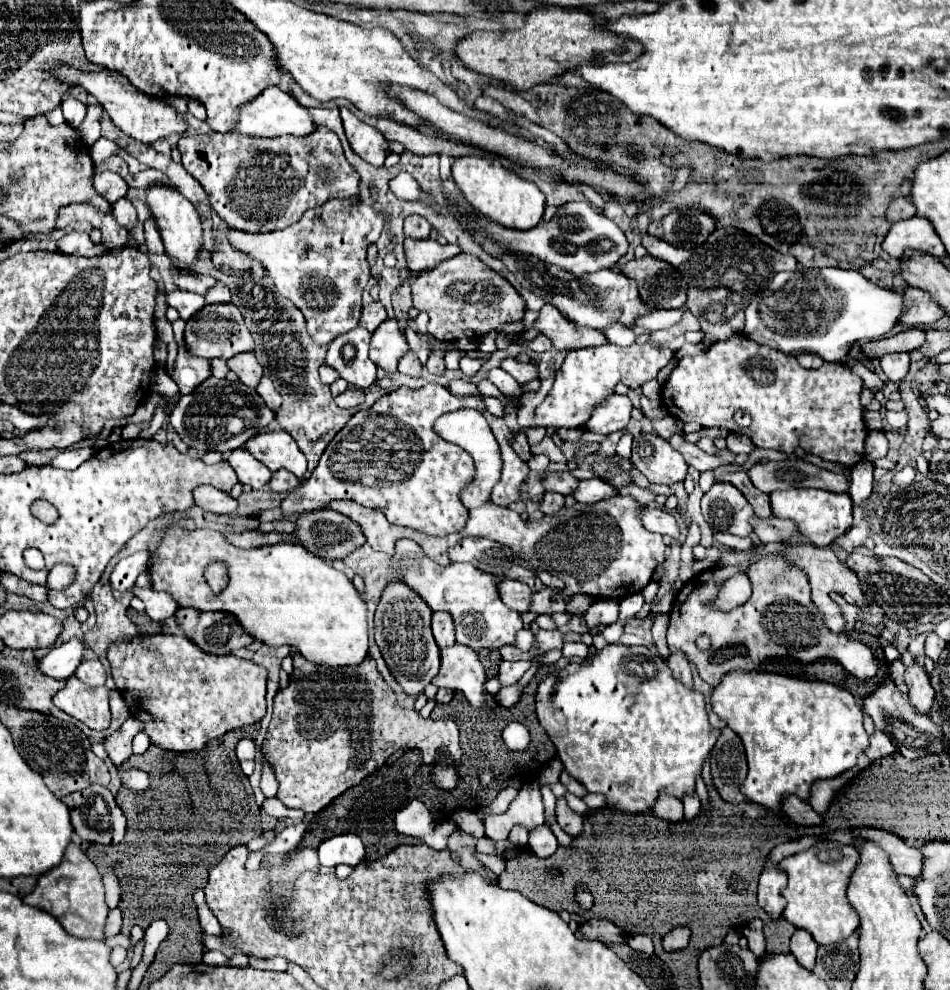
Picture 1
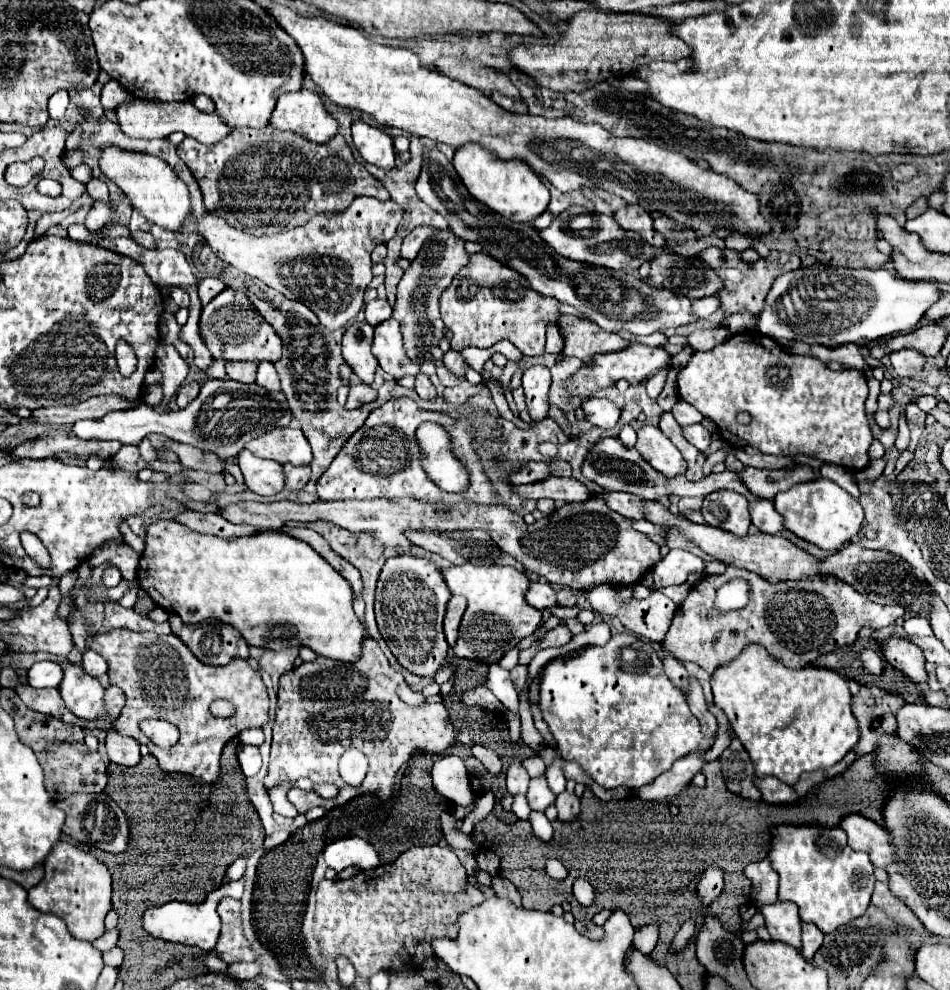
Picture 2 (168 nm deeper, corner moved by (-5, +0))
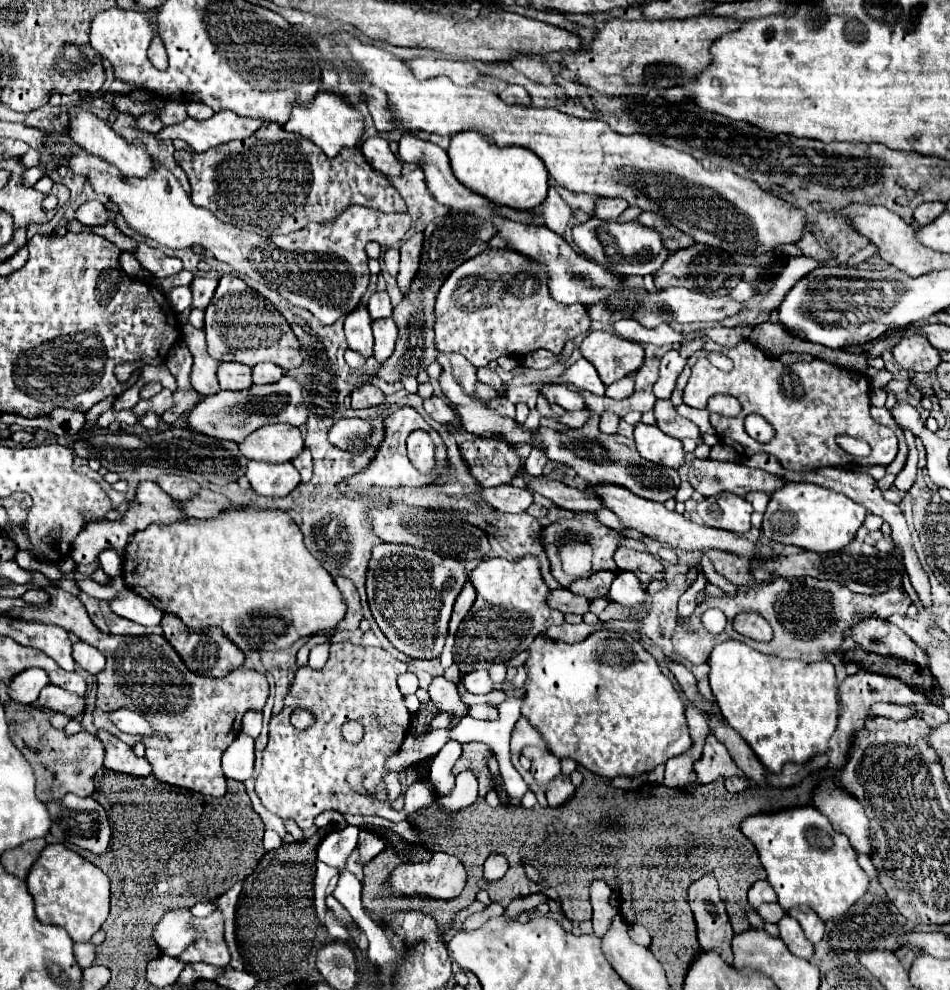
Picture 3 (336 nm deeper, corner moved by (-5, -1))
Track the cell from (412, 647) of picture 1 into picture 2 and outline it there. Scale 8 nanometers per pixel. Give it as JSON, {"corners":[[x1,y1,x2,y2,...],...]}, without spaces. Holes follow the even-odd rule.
{"corners":[[401,554,387,558,375,590,375,616,381,636,401,662,403,668,417,676,433,678,447,656,447,640,443,634,445,606,451,598,441,568,427,556]]}

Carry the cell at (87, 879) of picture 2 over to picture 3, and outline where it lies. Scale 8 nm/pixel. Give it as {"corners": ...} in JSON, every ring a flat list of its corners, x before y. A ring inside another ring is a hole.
{"corners":[[47,845,27,877,29,893,35,901,35,915,41,923,61,925,73,941,89,941,109,915,109,879,107,875,67,849,65,845]]}

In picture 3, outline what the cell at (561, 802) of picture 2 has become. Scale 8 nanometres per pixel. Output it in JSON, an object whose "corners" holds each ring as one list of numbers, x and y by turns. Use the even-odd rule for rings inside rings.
{"corners":[[559,775,555,777,555,781,551,781,545,795,547,795,549,807,561,807,573,797,573,793,575,793,575,787,571,785,571,779,565,775]]}

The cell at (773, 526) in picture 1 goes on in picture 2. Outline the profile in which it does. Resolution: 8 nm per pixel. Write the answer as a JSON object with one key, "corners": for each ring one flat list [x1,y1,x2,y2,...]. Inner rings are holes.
{"corners":[[753,500,749,502,749,512,751,512,751,522,765,534,779,534,783,530,783,518,775,512,773,500]]}

